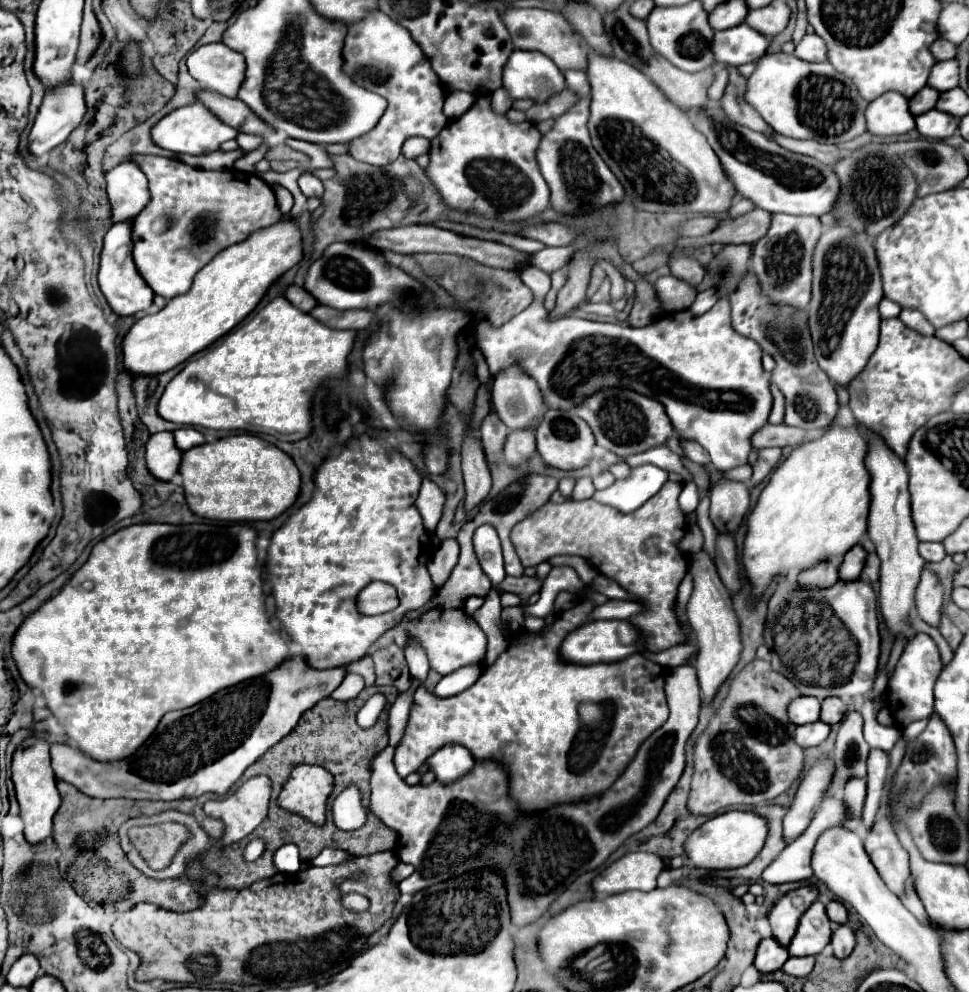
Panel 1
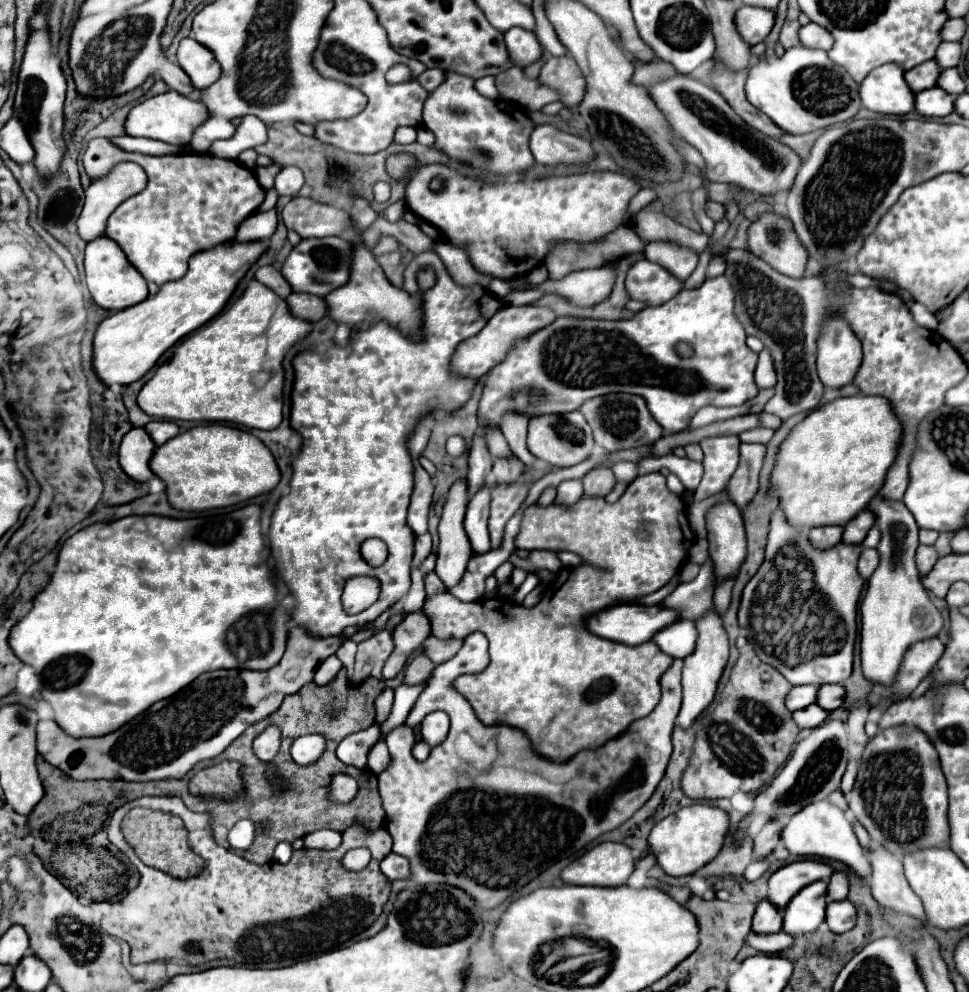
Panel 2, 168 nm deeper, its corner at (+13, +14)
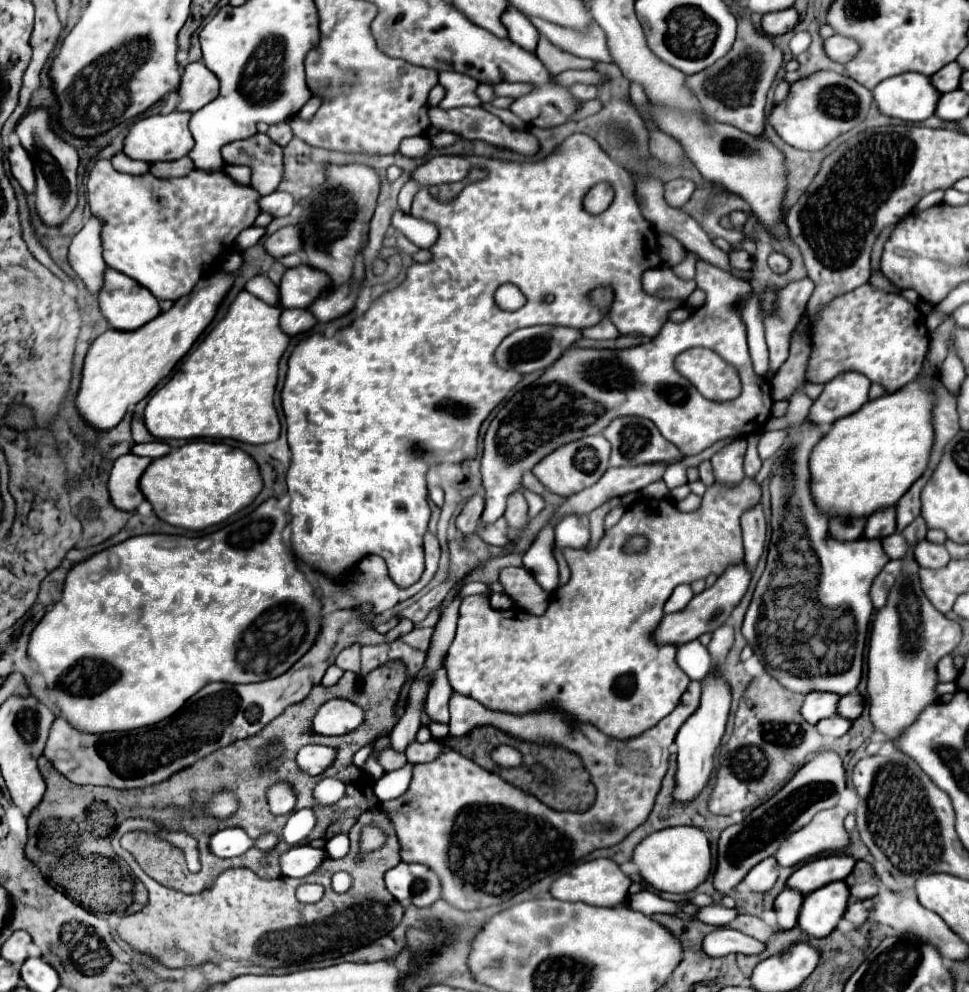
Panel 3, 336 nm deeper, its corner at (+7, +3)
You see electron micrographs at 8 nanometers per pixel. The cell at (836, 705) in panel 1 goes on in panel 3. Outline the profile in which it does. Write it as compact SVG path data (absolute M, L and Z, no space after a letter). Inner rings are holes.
M849 693L849 695L841 697L837 703L837 715L845 717L849 721L857 719L861 715L861 711L863 711L863 697L857 693Z

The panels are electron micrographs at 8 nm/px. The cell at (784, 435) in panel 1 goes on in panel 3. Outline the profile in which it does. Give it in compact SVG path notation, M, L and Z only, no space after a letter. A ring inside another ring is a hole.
M657 461L657 463L645 463L637 467L611 467L605 471L605 475L593 485L587 487L585 491L569 497L557 511L557 515L551 519L555 521L565 513L565 511L577 511L577 513L591 513L595 507L603 505L605 501L613 497L627 495L631 491L641 491L653 481L659 481L665 473L665 469L673 465L671 461Z

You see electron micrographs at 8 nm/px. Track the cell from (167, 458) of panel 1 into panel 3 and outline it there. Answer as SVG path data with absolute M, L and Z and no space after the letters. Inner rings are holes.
M127 453L115 461L109 477L109 491L113 495L113 503L117 503L123 511L135 511L145 501L145 495L139 489L139 479L149 463L149 457L133 453Z

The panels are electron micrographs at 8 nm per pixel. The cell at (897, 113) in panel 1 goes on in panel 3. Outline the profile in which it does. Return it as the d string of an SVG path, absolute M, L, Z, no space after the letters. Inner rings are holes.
M901 73L881 81L873 89L873 99L883 115L919 123L933 115L939 93L933 91L929 77L921 73Z

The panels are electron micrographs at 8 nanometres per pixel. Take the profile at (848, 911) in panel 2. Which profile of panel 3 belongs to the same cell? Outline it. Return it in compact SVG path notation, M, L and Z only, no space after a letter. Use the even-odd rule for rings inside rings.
M865 899L865 901L851 901L843 917L845 917L847 921L851 921L855 927L861 927L861 925L865 925L867 913L869 913L871 907L873 907L873 901L871 901L871 899Z

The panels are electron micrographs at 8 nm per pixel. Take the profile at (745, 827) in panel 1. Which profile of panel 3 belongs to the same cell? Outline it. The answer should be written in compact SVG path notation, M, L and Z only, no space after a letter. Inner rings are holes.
M669 827L655 831L637 845L633 863L639 867L641 877L657 891L691 893L711 873L711 847L703 829L699 827Z

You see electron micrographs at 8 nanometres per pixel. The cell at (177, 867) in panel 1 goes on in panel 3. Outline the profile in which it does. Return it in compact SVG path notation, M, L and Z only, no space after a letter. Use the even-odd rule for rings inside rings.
M375 807L373 811L365 811L361 819L349 831L351 849L343 859L325 859L317 871L307 877L291 879L291 877L277 877L277 879L261 879L251 869L227 869L223 871L211 889L205 889L197 895L185 895L173 891L169 887L159 885L157 881L149 879L145 871L137 865L135 857L129 851L121 849L119 839L123 833L131 829L149 829L161 831L161 837L173 847L181 847L187 857L189 871L199 871L199 847L197 841L185 831L169 831L163 825L155 823L153 819L125 819L117 831L113 833L113 849L119 857L123 857L133 873L145 883L149 891L147 905L133 915L121 919L117 933L119 937L129 943L137 953L149 955L163 963L165 967L187 967L187 965L201 965L201 963L219 963L219 961L251 961L257 967L291 967L291 965L305 965L325 959L337 959L345 953L351 953L359 947L365 947L379 937L387 935L403 917L401 903L387 891L383 883L383 875L395 867L399 857L399 841L395 831L387 819L387 815ZM365 825L381 827L387 835L383 847L359 855L359 833ZM337 871L347 871L353 879L353 885L345 893L335 893L331 889L331 877ZM301 883L319 883L325 887L325 895L317 903L301 903L295 901L295 887Z

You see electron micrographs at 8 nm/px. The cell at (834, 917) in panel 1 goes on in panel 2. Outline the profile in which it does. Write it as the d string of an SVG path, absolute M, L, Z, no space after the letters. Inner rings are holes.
M835 872L829 880L829 892L827 896L831 900L843 900L849 894L849 876L845 872Z

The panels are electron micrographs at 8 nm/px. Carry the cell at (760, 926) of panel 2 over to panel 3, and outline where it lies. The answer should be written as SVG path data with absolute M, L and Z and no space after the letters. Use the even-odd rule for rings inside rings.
M783 889L775 899L775 913L777 913L777 929L791 931L797 925L797 913L803 903L803 895L793 889Z

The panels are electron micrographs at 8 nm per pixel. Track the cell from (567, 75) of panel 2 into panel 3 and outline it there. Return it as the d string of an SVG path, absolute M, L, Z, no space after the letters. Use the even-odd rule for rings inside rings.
M573 83L569 87L569 93L581 101L589 101L589 99L595 99L597 95L597 89L595 85L585 85L585 83Z

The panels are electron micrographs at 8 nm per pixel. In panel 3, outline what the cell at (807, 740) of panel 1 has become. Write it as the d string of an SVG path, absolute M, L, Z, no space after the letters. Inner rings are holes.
M839 715L829 717L829 719L821 719L821 721L815 725L815 729L817 729L817 731L821 731L821 735L823 735L823 737L831 737L831 739L841 737L849 727L851 727L851 721L841 719Z

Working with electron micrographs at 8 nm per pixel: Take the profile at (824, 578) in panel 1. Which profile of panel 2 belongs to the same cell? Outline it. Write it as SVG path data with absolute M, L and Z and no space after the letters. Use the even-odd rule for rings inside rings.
M819 526L819 528L811 528L809 540L817 548L831 548L839 544L841 536L843 536L843 526Z

